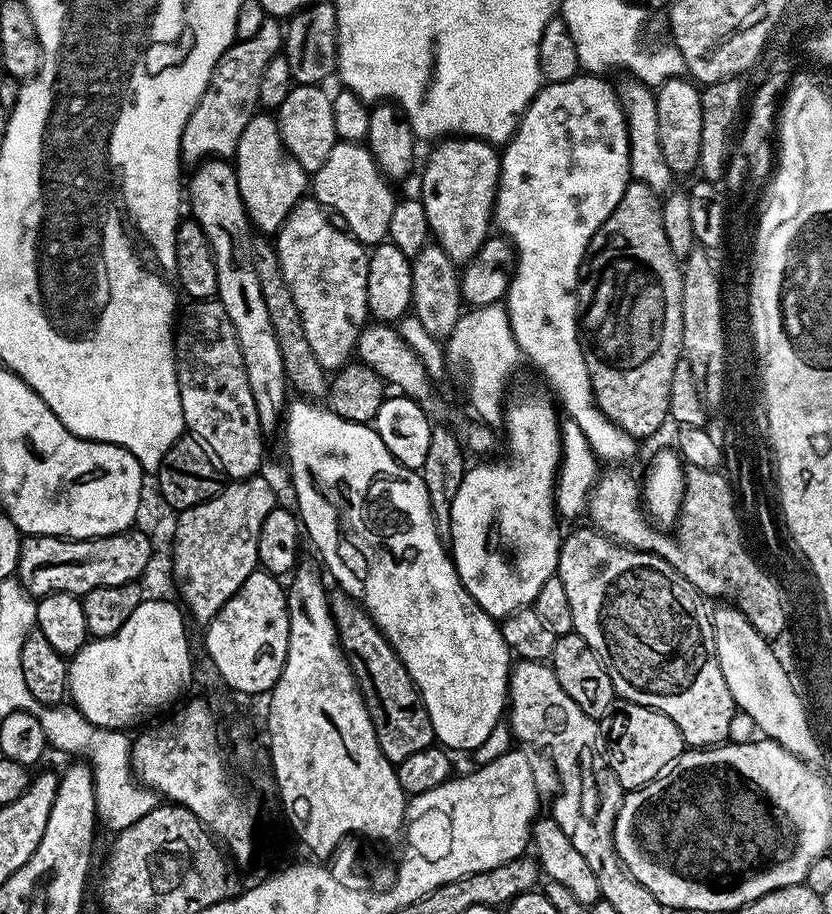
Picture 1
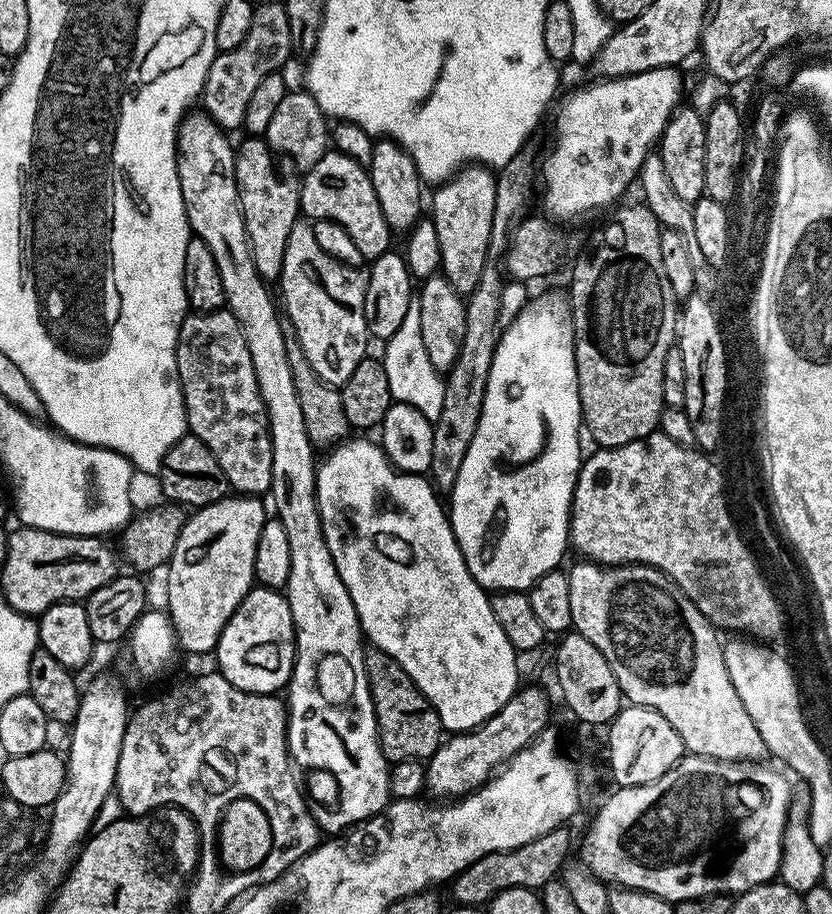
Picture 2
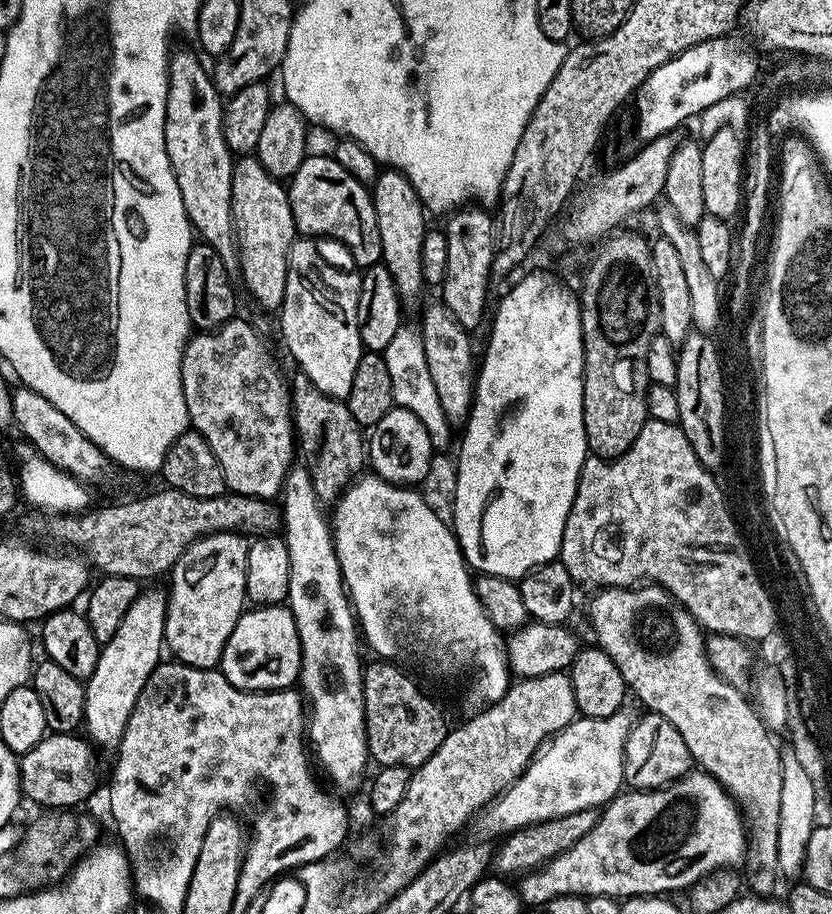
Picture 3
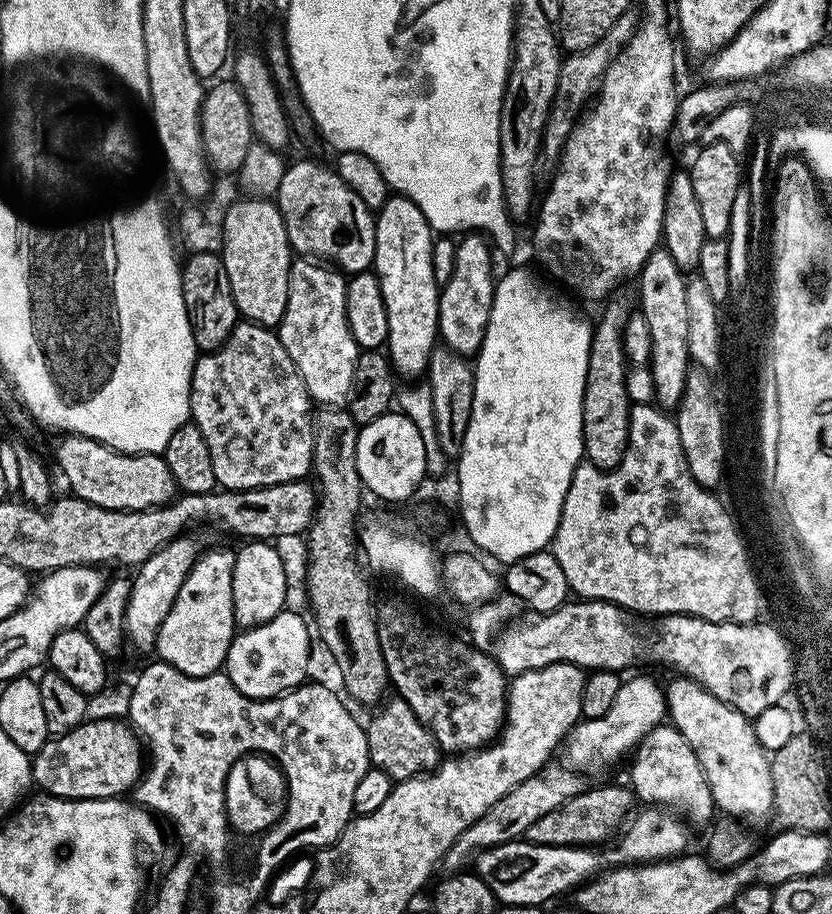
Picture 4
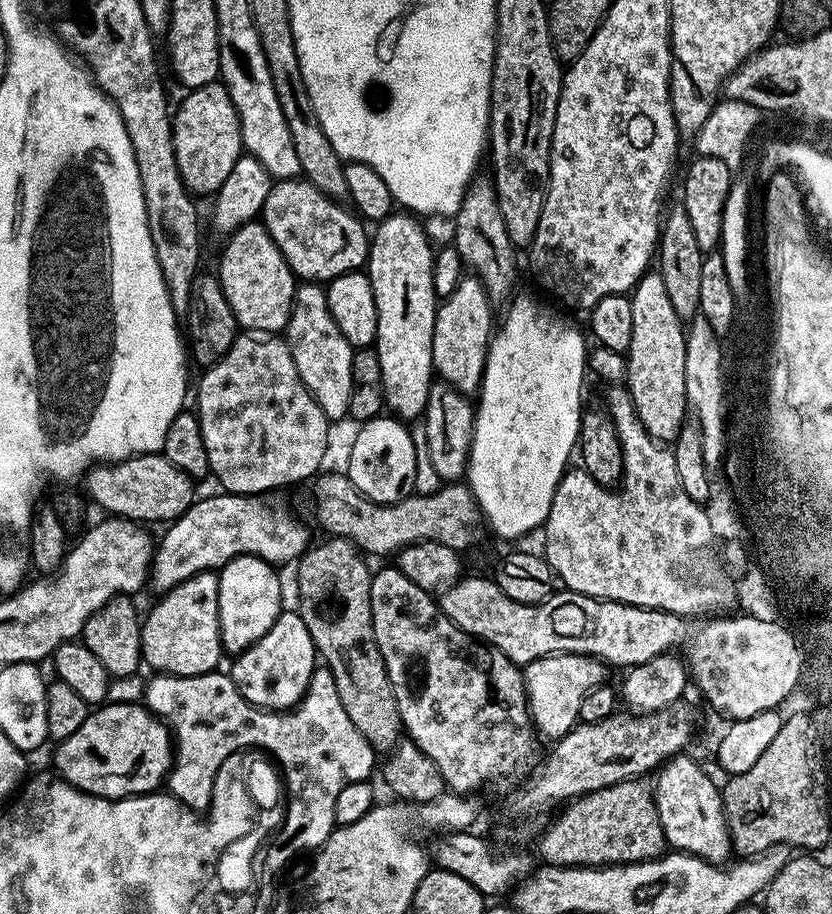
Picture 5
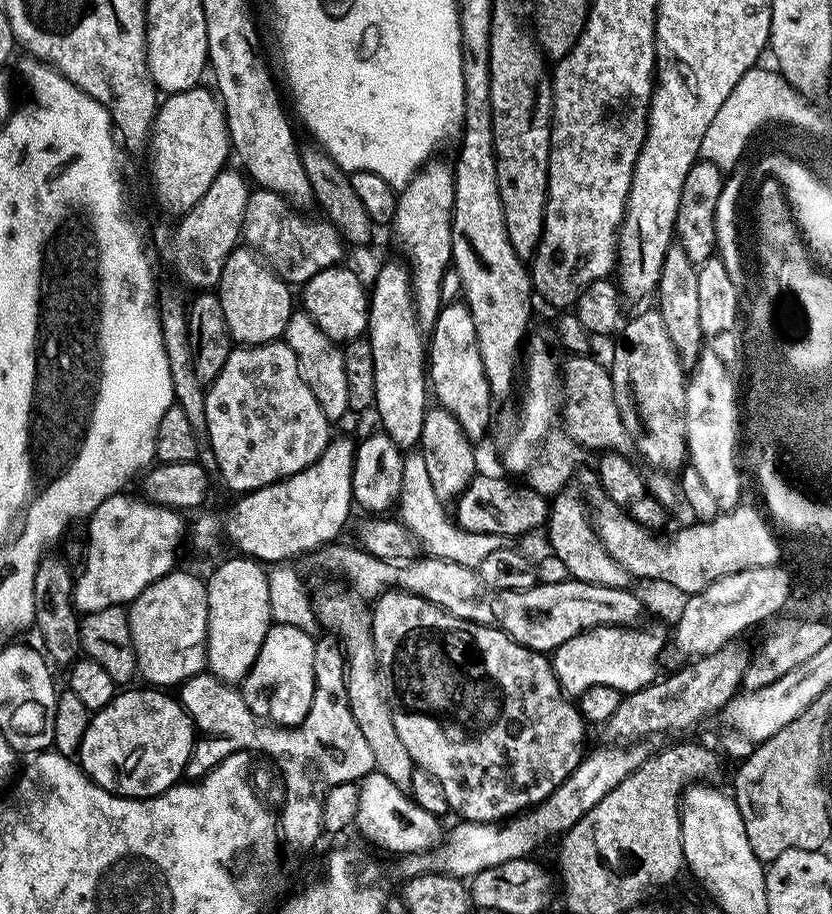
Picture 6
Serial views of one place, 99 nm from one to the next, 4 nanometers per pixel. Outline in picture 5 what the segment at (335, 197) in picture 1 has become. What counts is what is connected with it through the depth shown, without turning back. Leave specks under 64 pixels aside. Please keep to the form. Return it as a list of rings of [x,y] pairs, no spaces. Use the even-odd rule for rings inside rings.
[[[277,180],[266,194],[259,219],[274,238],[274,246],[282,250],[293,276],[304,282],[327,282],[368,263],[369,229],[364,229],[365,221],[355,211],[344,207],[309,180]]]

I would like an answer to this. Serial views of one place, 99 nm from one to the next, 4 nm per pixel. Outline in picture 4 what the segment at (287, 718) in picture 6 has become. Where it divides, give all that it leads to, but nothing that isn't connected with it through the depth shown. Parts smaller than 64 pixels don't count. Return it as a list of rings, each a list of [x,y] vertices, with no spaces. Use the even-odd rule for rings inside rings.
[[[287,610],[279,612],[274,618],[270,618],[270,622],[259,624],[253,628],[246,628],[237,631],[236,635],[232,637],[232,645],[228,651],[228,658],[226,661],[226,674],[230,678],[230,682],[234,682],[234,686],[238,686],[238,690],[242,690],[242,694],[246,694],[255,700],[270,700],[278,696],[284,695],[285,692],[290,692],[294,688],[299,688],[301,684],[305,683],[308,672],[308,628],[310,632],[310,624],[303,620],[304,617],[300,612],[289,612]]]

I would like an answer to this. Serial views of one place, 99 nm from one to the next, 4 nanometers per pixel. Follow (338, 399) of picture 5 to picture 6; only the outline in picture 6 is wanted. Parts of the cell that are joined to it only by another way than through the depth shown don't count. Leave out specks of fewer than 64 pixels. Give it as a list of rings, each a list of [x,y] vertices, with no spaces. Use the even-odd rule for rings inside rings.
[[[303,310],[293,311],[290,322],[286,322],[286,330],[282,337],[283,343],[294,350],[298,358],[298,370],[302,370],[302,378],[306,386],[318,398],[318,406],[322,406],[322,414],[326,414],[329,422],[336,422],[349,415],[348,393],[346,387],[346,368],[342,363],[344,357],[341,345],[331,340],[326,333]]]

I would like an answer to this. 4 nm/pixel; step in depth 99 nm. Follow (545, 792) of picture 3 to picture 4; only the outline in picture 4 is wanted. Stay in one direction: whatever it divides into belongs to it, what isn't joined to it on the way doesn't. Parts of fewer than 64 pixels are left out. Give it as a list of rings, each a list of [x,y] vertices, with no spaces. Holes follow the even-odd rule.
[[[636,676],[633,680],[625,679],[610,710],[606,710],[602,718],[581,719],[580,723],[568,733],[566,749],[568,748],[569,761],[567,760],[567,763],[581,774],[600,772],[603,768],[610,767],[615,760],[622,759],[624,755],[627,757],[636,745],[647,737],[650,730],[665,723],[667,711],[666,692],[661,685],[659,688],[648,676]]]

